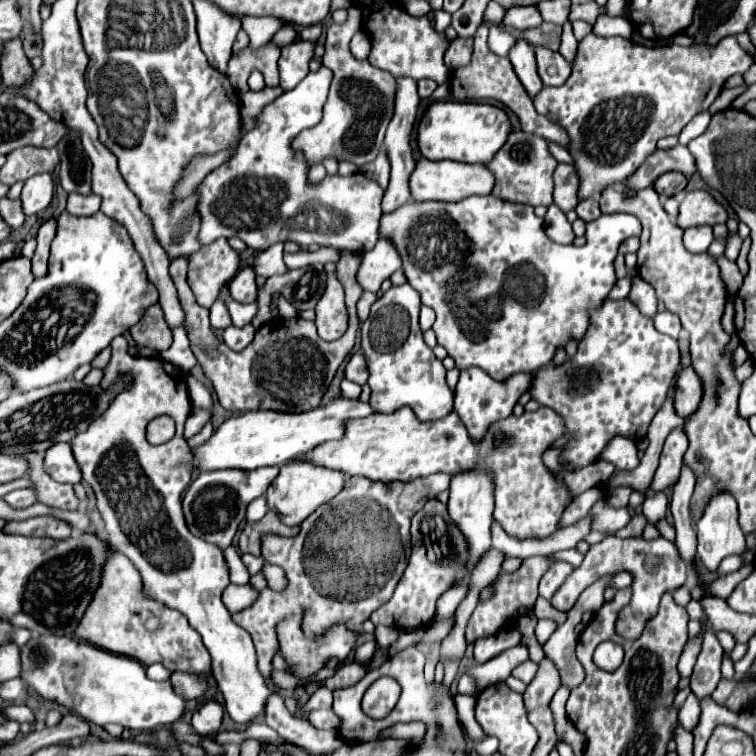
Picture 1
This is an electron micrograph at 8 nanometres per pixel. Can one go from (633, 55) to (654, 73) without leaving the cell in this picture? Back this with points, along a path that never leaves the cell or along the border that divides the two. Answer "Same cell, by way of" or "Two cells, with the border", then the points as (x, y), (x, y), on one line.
Same cell, by way of (640, 69)

